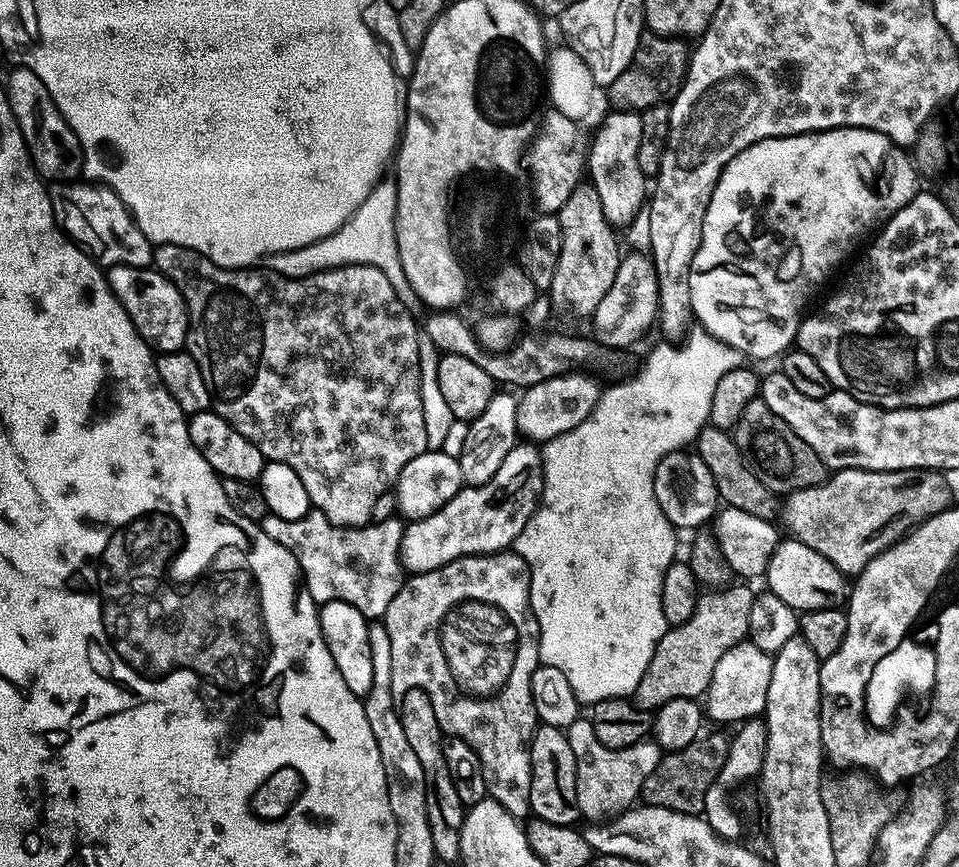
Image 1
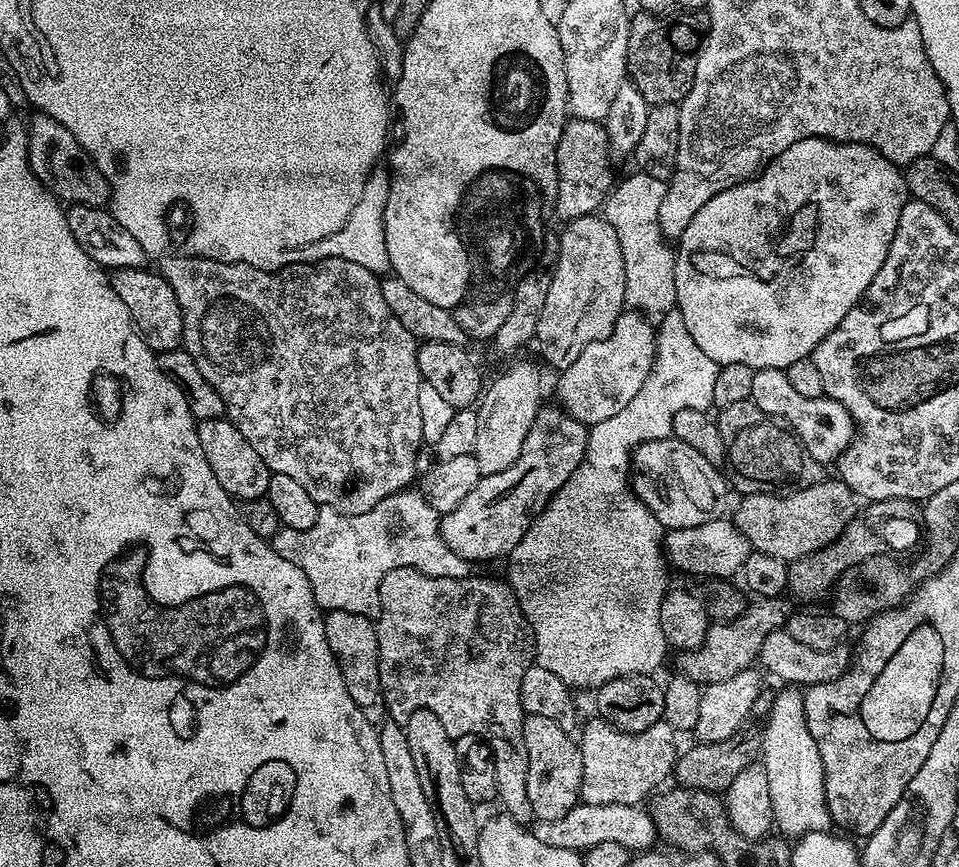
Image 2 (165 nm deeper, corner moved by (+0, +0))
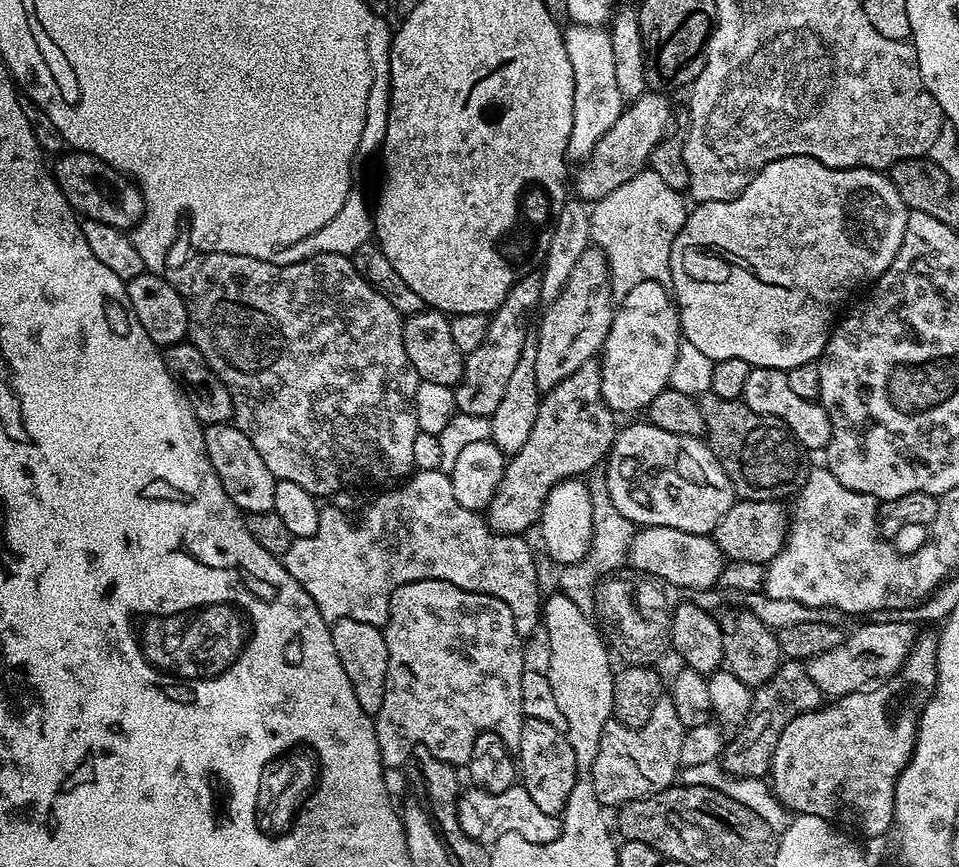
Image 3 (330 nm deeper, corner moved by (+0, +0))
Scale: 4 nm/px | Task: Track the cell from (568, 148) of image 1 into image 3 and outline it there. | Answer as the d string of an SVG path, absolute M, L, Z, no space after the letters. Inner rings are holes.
M656 90L645 92L644 96L621 112L618 122L610 126L610 130L594 146L587 160L575 169L574 184L576 180L575 195L585 202L595 202L606 198L610 190L618 190L622 182L630 182L639 172L649 167L652 152L660 141L664 139L668 128L672 124L672 104L667 100L667 95Z

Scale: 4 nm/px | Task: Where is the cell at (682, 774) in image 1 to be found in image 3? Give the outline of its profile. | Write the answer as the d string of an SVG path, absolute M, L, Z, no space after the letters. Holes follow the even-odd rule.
M785 659L780 669L765 684L755 689L752 698L751 719L744 732L731 737L730 743L722 753L722 767L736 779L754 778L759 780L769 775L774 750L778 750L778 738L782 738L782 730L794 722L804 712L815 712L821 707L822 694L818 686L814 686L814 678L810 678L807 667L799 660Z

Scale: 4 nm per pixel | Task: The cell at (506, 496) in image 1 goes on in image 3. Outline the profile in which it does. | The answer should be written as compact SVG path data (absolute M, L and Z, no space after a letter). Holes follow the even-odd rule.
M593 358L587 360L570 378L566 378L550 389L541 399L538 418L534 418L534 430L522 446L507 461L504 477L489 502L486 509L488 527L493 532L501 532L503 536L515 536L527 533L527 528L537 523L540 514L544 510L544 504L553 488L564 483L565 480L583 477L583 472L588 472L596 463L603 461L611 453L612 446L616 442L618 427L616 428L617 417L602 398L602 374L600 373L600 361Z

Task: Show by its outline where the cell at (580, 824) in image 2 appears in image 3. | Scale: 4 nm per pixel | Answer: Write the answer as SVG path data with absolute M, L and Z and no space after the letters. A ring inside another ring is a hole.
M475 786L469 787L469 789L469 792L467 789L461 795L460 801L456 804L458 806L458 822L470 838L479 840L481 844L495 845L497 838L507 832L518 834L522 838L526 838L526 842L535 844L554 842L554 838L560 836L561 821L555 816L546 814L546 810L538 810L534 798L530 798L530 794L522 786L513 786L510 790L502 790L502 794L483 792L482 789Z

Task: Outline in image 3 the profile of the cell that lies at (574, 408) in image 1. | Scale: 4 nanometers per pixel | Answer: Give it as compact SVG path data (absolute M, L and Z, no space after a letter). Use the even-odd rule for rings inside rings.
M647 280L623 296L599 357L602 398L613 413L647 409L671 385L681 339L680 313L665 285Z

